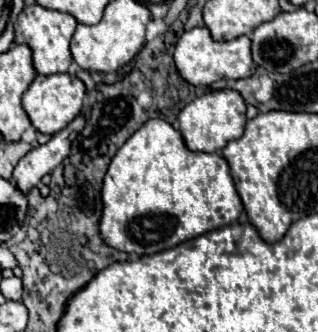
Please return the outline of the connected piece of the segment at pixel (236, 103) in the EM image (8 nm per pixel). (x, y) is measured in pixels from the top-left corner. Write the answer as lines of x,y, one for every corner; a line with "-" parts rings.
234,90
208,92
204,96
194,98
188,106
184,106
182,112
178,114
178,122
180,122
180,134
188,150
212,154
222,150
226,142
242,136
246,126
246,104
242,96

